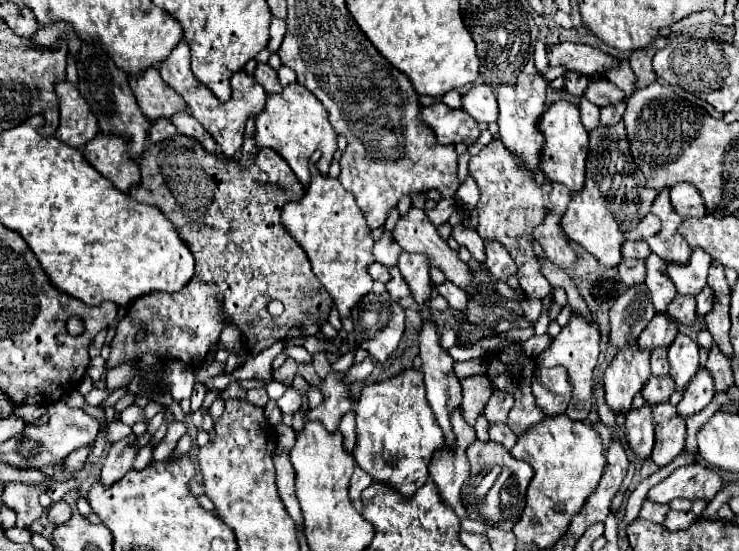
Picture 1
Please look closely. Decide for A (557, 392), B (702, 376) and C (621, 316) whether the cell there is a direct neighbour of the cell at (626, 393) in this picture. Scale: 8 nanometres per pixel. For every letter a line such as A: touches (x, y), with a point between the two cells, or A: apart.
A: apart
B: apart
C: touches (627, 344)

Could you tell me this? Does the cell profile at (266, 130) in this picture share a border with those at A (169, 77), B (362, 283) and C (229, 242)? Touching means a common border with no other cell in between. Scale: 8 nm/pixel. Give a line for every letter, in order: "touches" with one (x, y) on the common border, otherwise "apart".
A: touches (264, 105)
B: touches (320, 171)
C: touches (287, 163)

